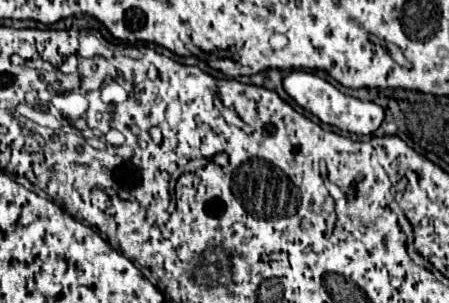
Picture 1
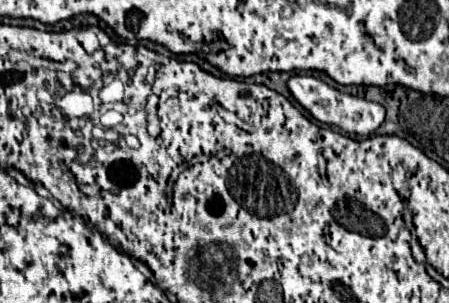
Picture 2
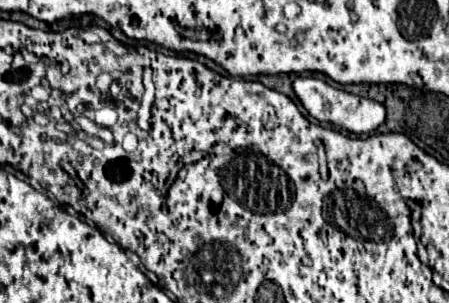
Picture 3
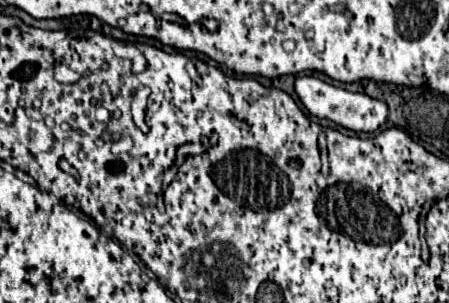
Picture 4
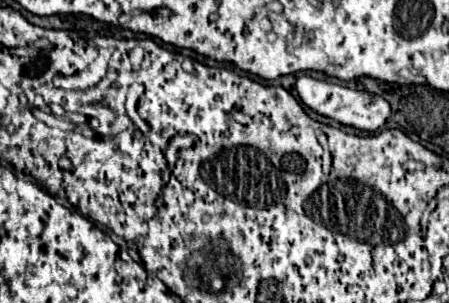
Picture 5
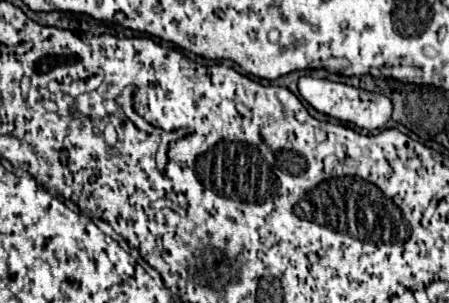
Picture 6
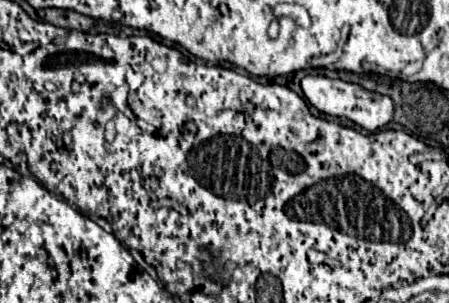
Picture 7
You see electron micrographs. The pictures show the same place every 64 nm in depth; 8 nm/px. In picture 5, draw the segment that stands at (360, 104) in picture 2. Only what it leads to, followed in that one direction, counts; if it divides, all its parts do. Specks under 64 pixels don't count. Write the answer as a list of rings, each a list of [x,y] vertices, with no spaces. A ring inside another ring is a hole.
[[[300,76],[296,80],[296,90],[298,90],[300,100],[310,110],[314,110],[322,116],[328,116],[328,118],[332,118],[344,126],[352,126],[352,128],[366,130],[366,132],[376,132],[390,118],[390,104],[382,96],[374,96],[374,94],[368,94],[362,90],[350,90],[350,88],[344,88],[344,86],[334,84],[334,82],[316,80],[312,76]]]

